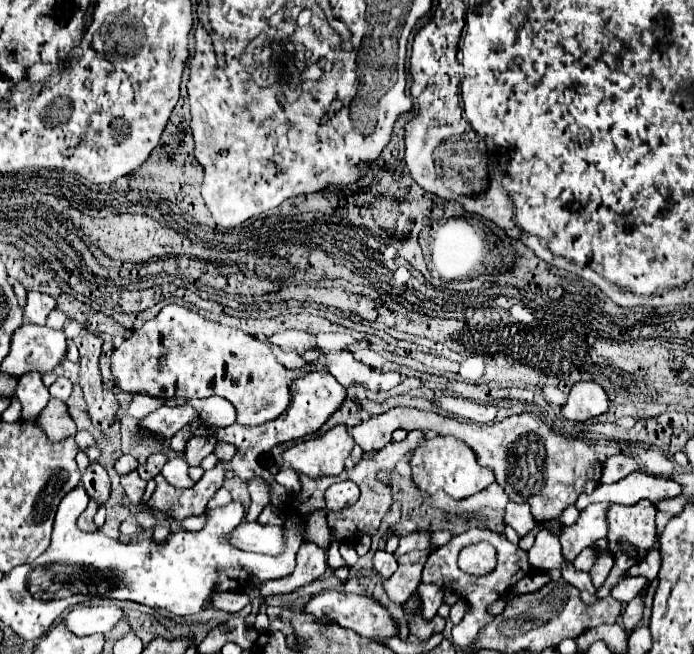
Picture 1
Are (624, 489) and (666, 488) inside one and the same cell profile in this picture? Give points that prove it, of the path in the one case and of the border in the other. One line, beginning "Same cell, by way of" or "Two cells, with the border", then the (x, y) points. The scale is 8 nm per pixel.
Same cell, by way of (645, 484)

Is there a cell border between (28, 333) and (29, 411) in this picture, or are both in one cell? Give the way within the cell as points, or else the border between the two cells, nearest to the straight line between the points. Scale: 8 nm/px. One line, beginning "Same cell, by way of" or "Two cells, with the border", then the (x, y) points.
Two cells, with the border (18, 379), (21, 379), (25, 374), (31, 372), (36, 372), (42, 375)

